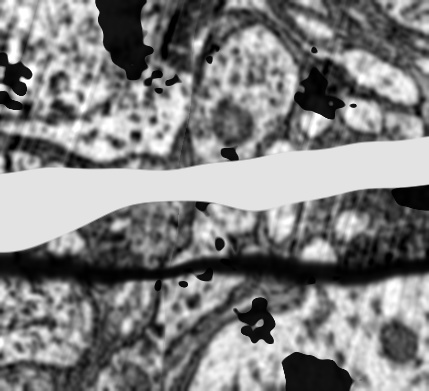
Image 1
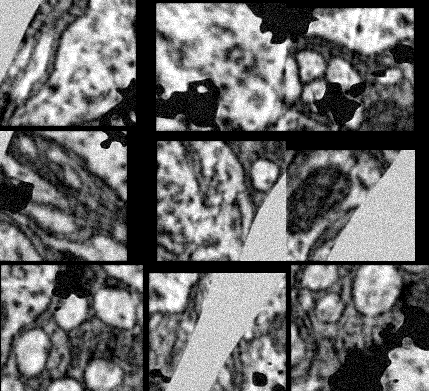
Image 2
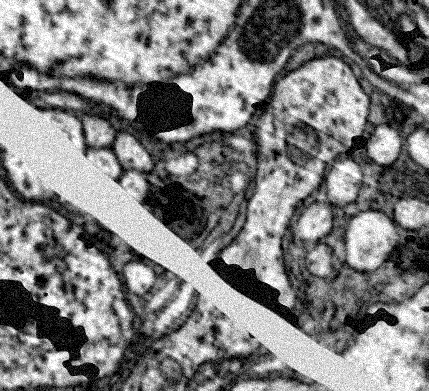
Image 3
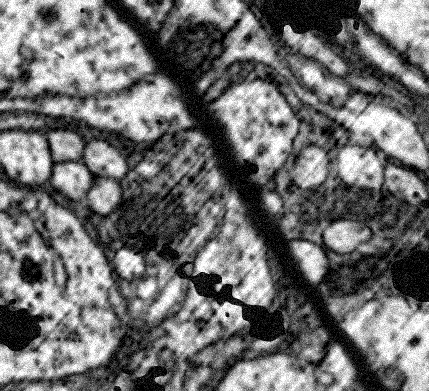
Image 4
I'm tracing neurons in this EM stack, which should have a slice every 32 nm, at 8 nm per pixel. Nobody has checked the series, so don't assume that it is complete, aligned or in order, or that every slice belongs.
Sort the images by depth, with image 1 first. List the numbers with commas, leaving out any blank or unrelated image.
1, 2, 3, 4

